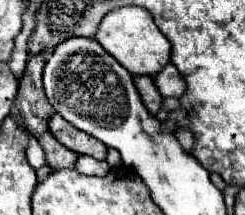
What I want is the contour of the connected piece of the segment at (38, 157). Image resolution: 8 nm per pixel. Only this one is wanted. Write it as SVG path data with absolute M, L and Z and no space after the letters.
M29 135L27 159L29 159L29 163L31 163L35 169L39 169L39 167L43 167L43 165L45 165L45 155L43 155L43 149L41 149L41 145L37 143L37 139L33 139L31 135Z

